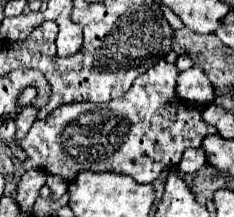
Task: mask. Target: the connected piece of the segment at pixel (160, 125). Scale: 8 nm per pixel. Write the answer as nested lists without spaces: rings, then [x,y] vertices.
[[[157,61],[149,71],[145,71],[137,81],[133,81],[129,93],[117,101],[109,101],[105,105],[93,105],[93,103],[69,103],[57,107],[53,113],[47,115],[43,121],[35,121],[29,129],[27,137],[17,141],[17,145],[27,153],[27,159],[21,161],[21,167],[25,171],[29,169],[41,169],[51,175],[63,177],[67,183],[71,183],[79,171],[113,171],[113,173],[125,173],[131,175],[137,183],[153,183],[159,179],[159,175],[177,165],[183,157],[183,151],[189,147],[201,147],[201,141],[205,135],[215,133],[213,127],[205,125],[201,119],[199,109],[185,107],[183,101],[175,95],[175,79],[179,71],[175,65],[167,61]]]

